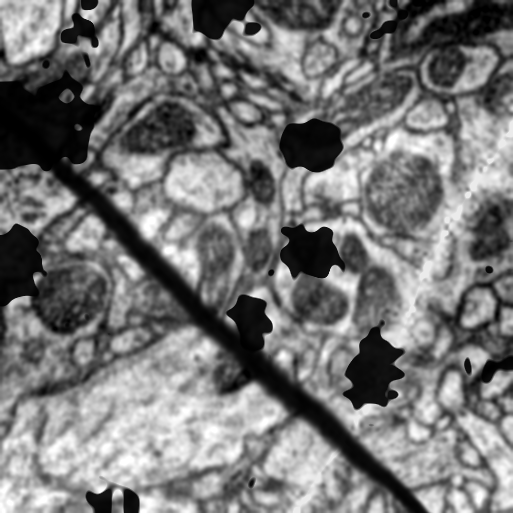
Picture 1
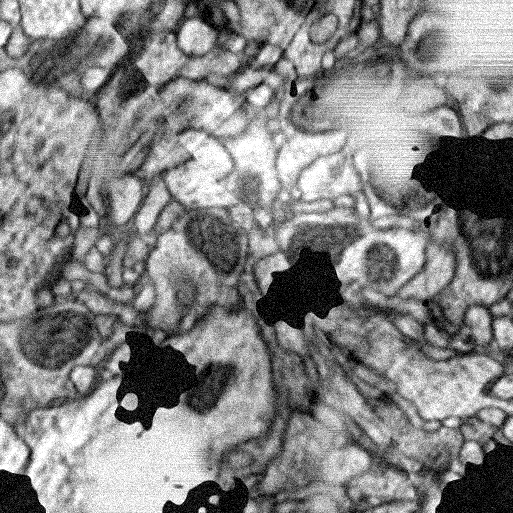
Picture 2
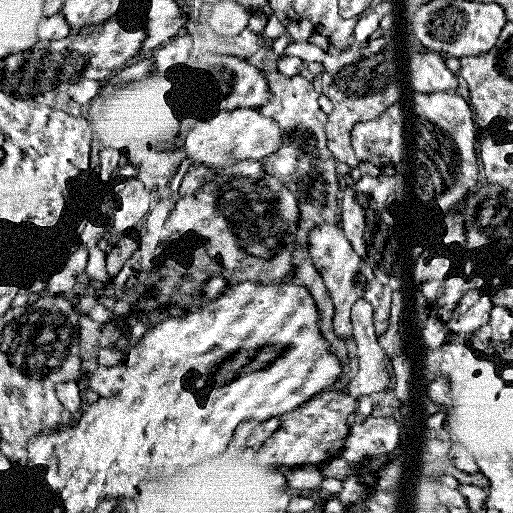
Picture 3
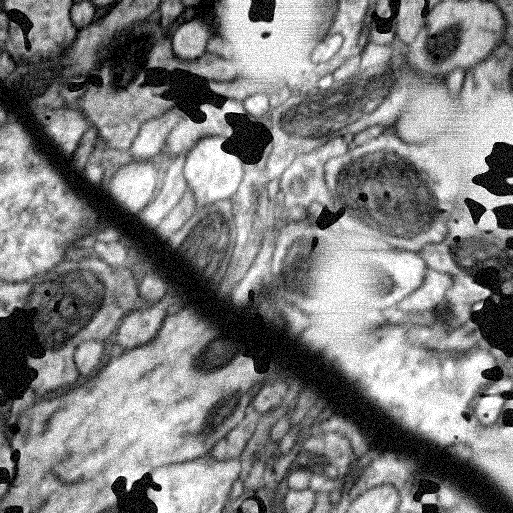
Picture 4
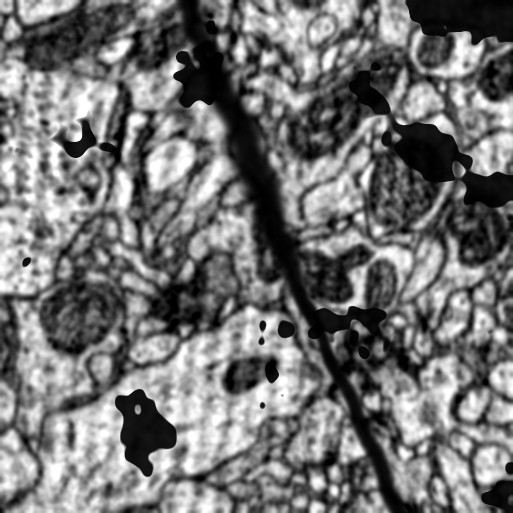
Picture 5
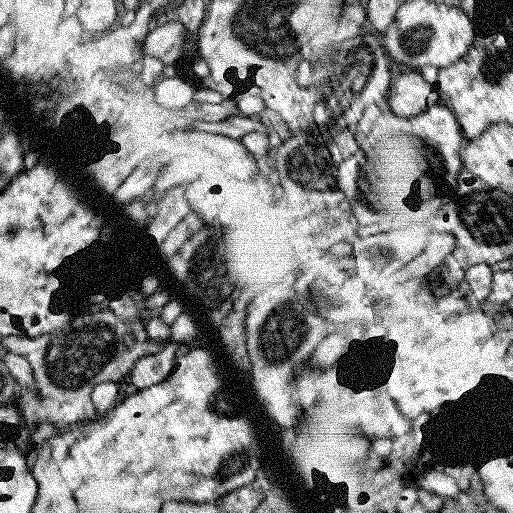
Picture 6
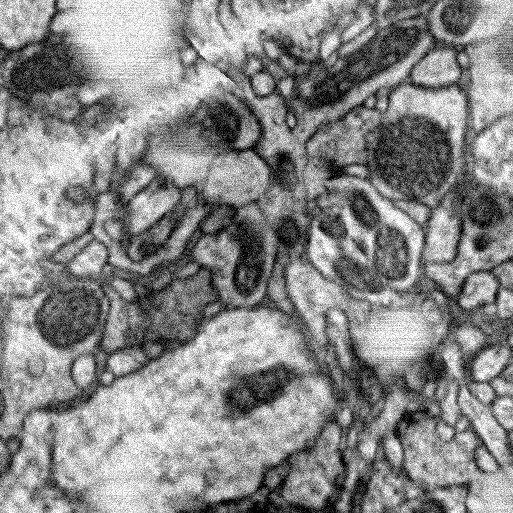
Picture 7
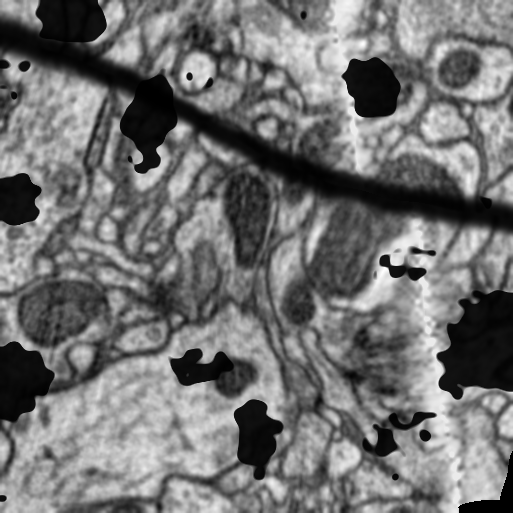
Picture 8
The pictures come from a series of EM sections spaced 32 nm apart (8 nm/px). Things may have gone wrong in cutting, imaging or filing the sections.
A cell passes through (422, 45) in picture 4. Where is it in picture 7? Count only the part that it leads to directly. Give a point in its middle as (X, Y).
(462, 17)

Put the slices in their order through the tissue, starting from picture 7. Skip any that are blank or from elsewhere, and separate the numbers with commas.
7, 1, 3, 5, 8, 2, 6, 4

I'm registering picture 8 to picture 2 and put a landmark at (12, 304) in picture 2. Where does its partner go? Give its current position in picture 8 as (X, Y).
(13, 274)

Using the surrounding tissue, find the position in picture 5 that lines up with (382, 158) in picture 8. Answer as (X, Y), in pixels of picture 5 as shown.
(376, 151)

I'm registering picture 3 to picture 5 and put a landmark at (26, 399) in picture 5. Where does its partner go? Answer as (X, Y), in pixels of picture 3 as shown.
(4, 424)

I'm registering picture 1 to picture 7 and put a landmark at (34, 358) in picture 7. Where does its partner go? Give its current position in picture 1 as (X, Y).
(33, 341)

